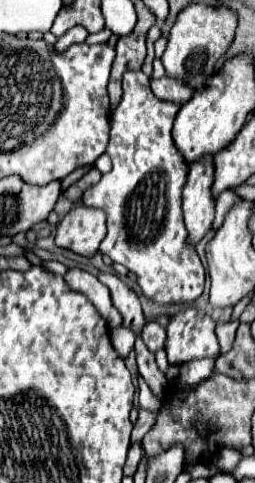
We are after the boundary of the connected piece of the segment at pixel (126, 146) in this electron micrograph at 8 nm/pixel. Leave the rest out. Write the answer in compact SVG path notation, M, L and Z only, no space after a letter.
M126 71L122 79L122 99L114 111L114 121L110 129L110 143L106 153L112 159L112 169L102 175L102 179L84 191L82 201L88 207L104 209L108 215L108 235L100 243L100 253L108 255L112 261L122 263L130 273L136 275L144 297L158 305L192 303L204 291L206 271L196 255L194 247L186 243L186 227L180 209L180 193L188 175L188 165L176 151L172 143L172 123L180 105L160 101L150 91L150 79L142 71Z

